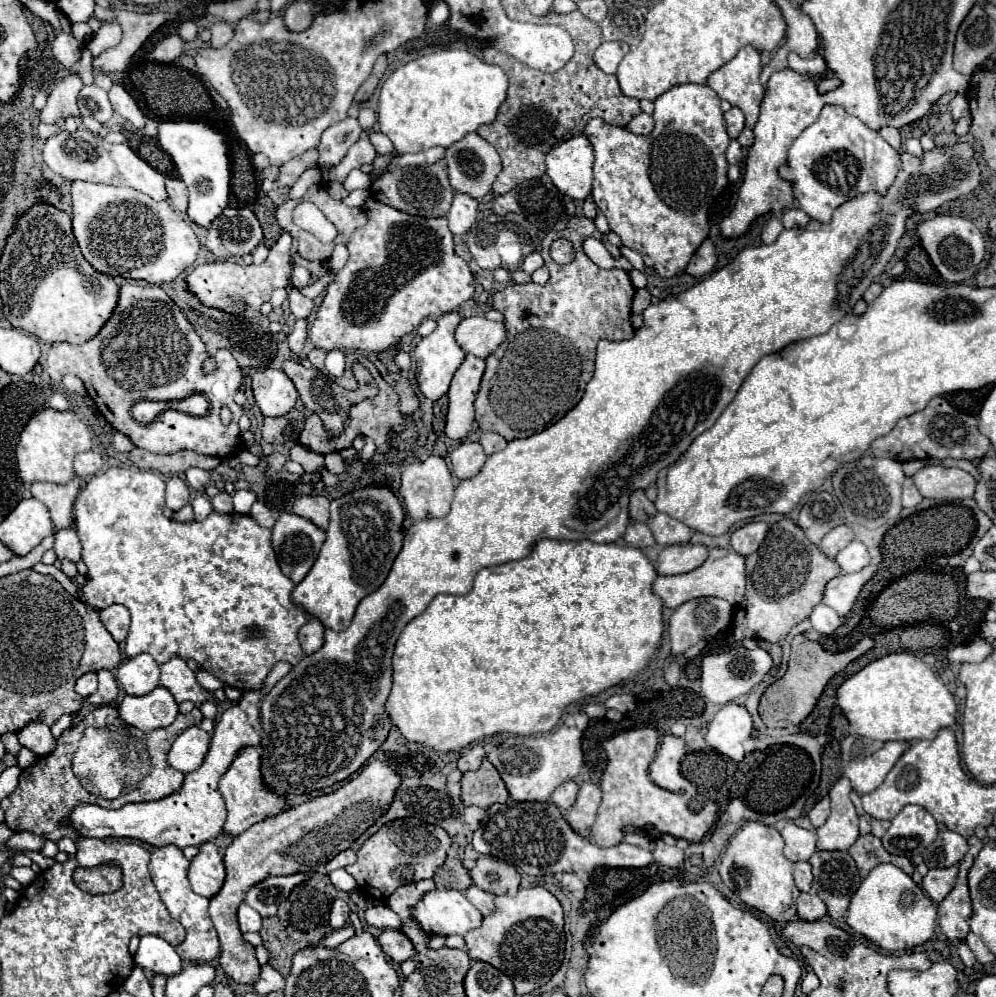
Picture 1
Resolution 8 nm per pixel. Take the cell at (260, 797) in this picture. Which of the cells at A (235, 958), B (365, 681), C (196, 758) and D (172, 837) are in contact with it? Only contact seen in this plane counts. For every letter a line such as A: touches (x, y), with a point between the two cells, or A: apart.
A: touches (262, 820)
B: touches (261, 778)
C: apart
D: touches (222, 775)

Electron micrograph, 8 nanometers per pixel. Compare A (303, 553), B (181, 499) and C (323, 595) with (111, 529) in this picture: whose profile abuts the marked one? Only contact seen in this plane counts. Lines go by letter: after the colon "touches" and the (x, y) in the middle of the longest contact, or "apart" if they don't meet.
A: touches (278, 561)
B: touches (165, 495)
C: touches (297, 604)

